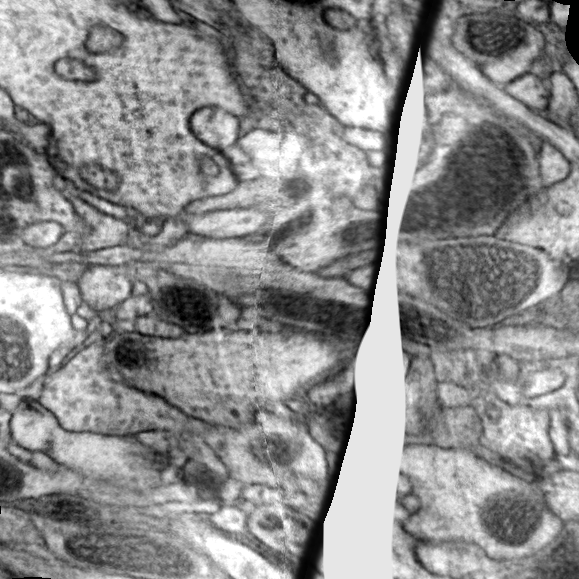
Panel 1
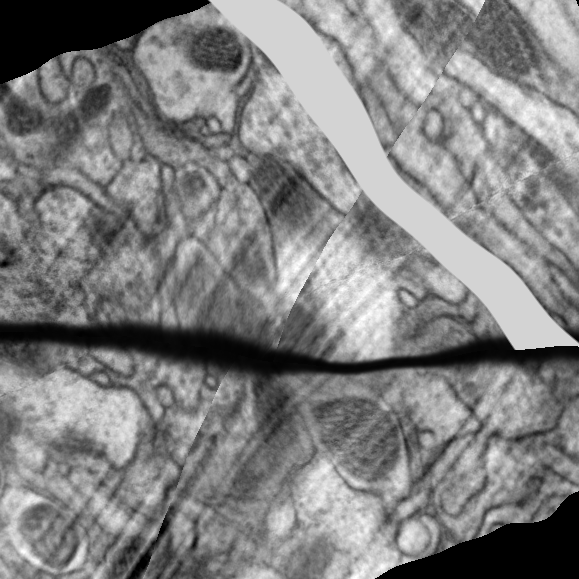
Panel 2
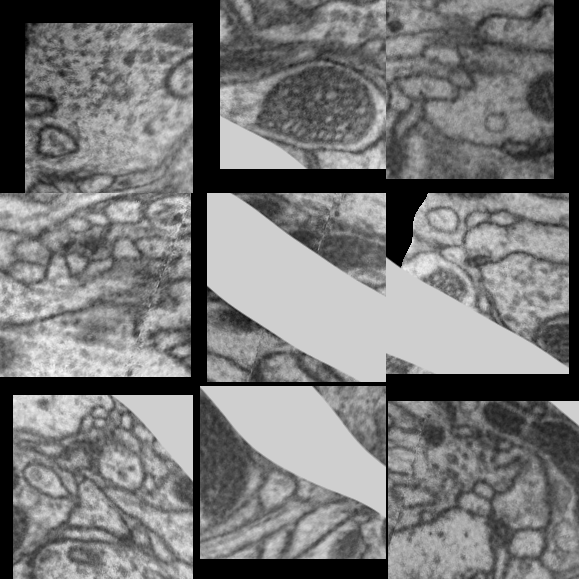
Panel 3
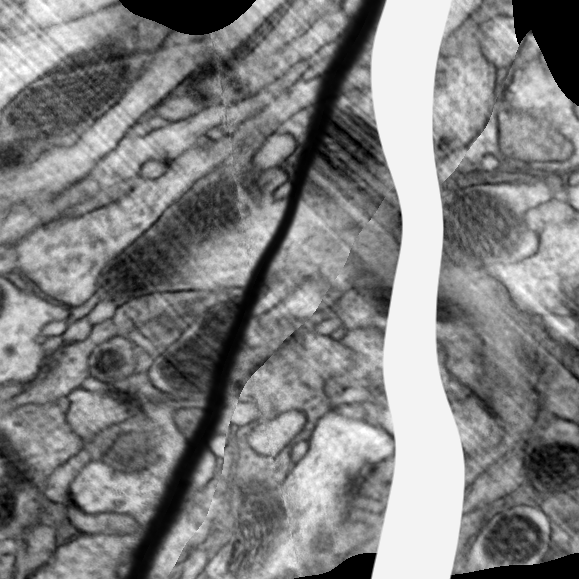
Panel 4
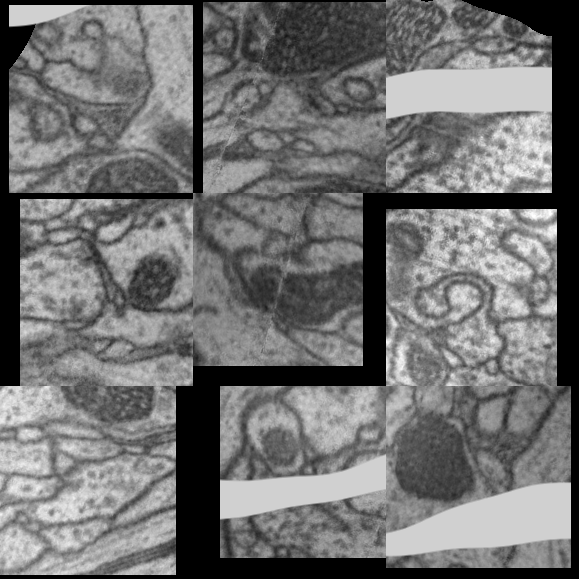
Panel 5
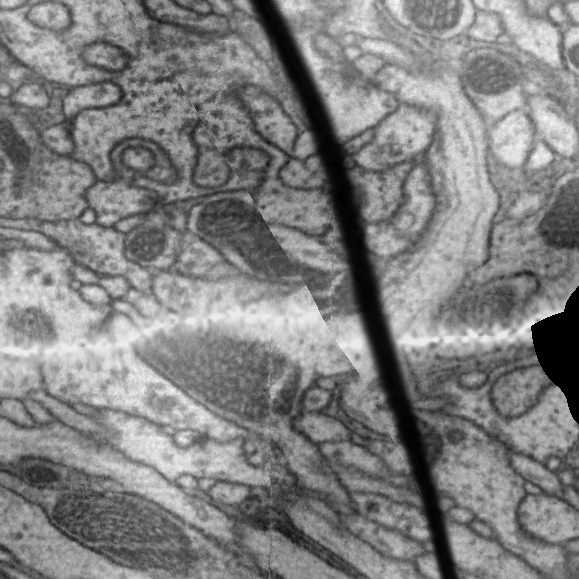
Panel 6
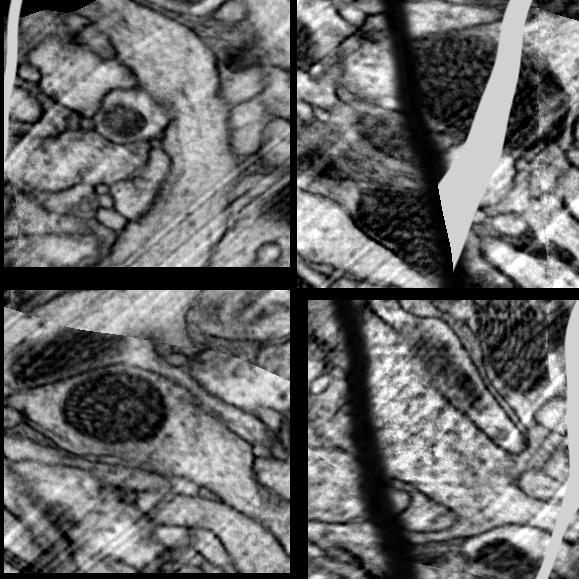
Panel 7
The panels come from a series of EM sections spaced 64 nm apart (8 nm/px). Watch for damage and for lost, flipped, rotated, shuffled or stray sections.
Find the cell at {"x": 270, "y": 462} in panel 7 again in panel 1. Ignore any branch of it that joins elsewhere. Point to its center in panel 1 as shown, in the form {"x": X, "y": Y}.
{"x": 571, "y": 496}

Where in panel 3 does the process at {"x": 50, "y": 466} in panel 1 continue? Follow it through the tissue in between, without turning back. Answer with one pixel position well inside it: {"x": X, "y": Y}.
{"x": 500, "y": 218}

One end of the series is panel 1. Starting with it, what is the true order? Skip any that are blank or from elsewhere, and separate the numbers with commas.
1, 3, 2, 4, 6, 5, 7

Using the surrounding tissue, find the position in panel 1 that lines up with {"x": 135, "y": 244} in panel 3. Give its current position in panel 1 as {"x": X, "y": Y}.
{"x": 246, "y": 491}

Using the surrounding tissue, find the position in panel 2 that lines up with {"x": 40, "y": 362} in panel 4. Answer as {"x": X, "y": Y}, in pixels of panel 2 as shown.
{"x": 178, "y": 119}

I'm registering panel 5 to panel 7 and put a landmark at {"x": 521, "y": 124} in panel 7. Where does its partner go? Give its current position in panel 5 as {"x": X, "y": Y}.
{"x": 282, "y": 50}

